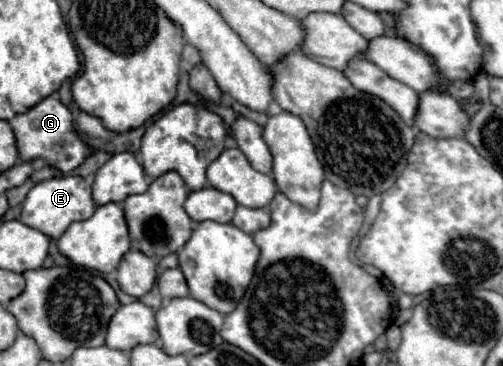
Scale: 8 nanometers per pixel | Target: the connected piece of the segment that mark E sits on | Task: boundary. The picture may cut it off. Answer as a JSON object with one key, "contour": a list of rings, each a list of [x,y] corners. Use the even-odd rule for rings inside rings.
{"contour":[[[63,176],[63,178],[49,178],[37,182],[29,194],[25,196],[23,208],[21,208],[21,222],[47,234],[49,238],[59,238],[63,234],[63,228],[75,220],[85,220],[95,212],[95,202],[91,198],[91,184],[87,184],[81,176]]]}

